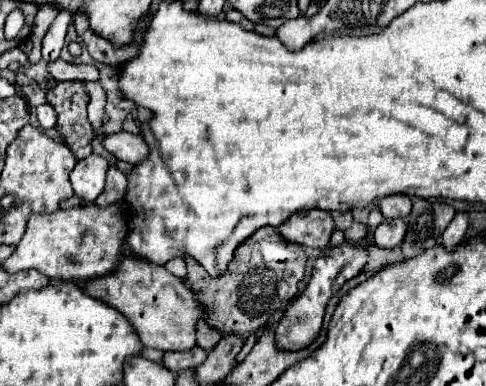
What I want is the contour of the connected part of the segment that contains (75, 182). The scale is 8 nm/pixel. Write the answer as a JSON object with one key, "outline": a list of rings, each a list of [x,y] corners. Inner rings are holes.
{"outline":[[[95,153],[79,161],[71,173],[71,185],[75,195],[87,203],[93,203],[105,187],[107,169],[109,169],[107,161]]]}

